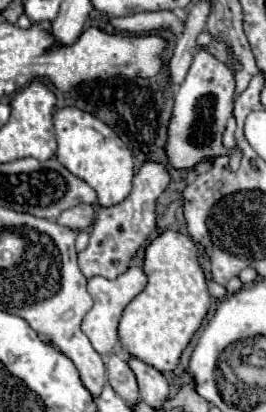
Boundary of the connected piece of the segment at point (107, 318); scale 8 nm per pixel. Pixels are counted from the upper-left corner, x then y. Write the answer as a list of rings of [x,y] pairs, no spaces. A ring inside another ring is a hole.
[[[131,265],[123,275],[119,275],[117,279],[105,279],[105,277],[91,277],[87,281],[87,291],[93,297],[93,307],[91,311],[83,317],[81,323],[81,331],[89,337],[89,341],[93,343],[93,349],[101,355],[107,355],[113,351],[113,343],[117,347],[119,343],[119,335],[117,335],[117,323],[121,319],[123,309],[127,307],[127,303],[143,291],[143,287],[147,285],[147,277],[143,273],[141,267]]]

